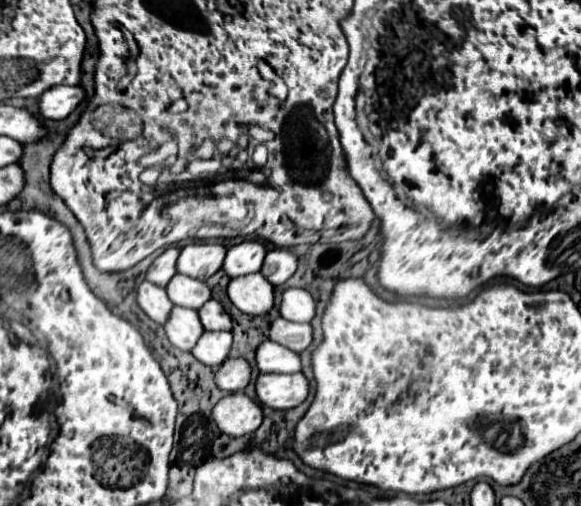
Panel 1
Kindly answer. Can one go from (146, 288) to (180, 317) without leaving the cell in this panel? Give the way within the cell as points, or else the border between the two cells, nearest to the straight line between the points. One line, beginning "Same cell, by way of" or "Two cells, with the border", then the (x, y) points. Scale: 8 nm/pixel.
Two cells, with the border (162, 325), (167, 321), (167, 318), (169, 317), (171, 310), (174, 308), (174, 305)

